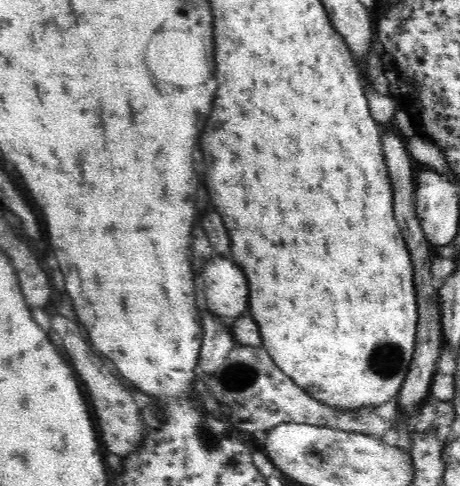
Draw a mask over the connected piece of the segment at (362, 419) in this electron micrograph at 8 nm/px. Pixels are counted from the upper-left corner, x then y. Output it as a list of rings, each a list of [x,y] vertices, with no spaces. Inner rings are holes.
[[[235,346],[226,360],[213,372],[209,385],[212,396],[220,404],[226,403],[230,407],[231,415],[227,420],[240,432],[244,430],[248,434],[254,434],[258,430],[268,431],[276,424],[294,422],[336,428],[346,432],[360,432],[365,435],[371,434],[372,437],[383,439],[387,437],[391,442],[396,436],[396,420],[380,416],[376,407],[360,407],[342,411],[312,398],[277,367],[263,346]]]

